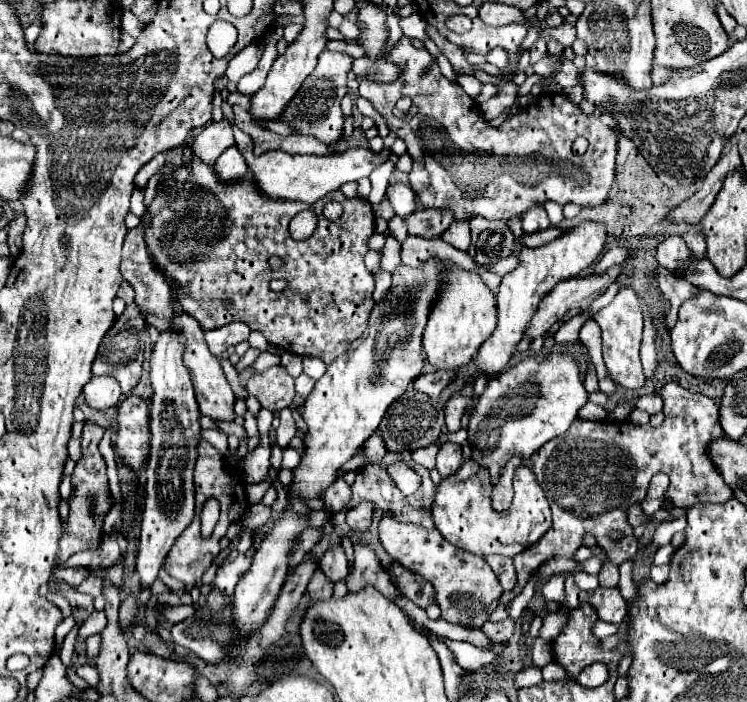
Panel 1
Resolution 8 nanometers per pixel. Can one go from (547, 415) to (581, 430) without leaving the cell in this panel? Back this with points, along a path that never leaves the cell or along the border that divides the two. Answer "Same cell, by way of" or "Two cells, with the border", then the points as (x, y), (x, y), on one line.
Two cells, with the border (524, 459), (533, 456), (533, 453), (536, 453), (537, 449), (540, 449), (545, 443), (566, 433), (573, 424), (573, 421), (578, 418)

